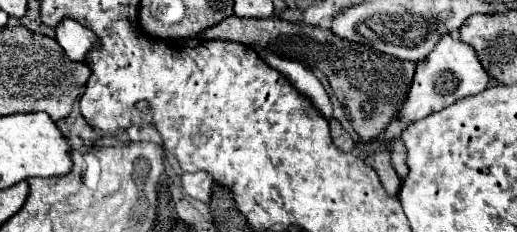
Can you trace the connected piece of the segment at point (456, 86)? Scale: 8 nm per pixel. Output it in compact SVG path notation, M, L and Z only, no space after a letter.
M444 35L438 41L438 45L430 51L430 55L416 63L416 75L414 75L408 99L396 117L404 125L412 125L414 121L428 117L434 111L442 111L444 107L450 107L464 97L482 93L486 85L488 85L488 73L480 65L476 51L466 43L456 41L450 35Z

